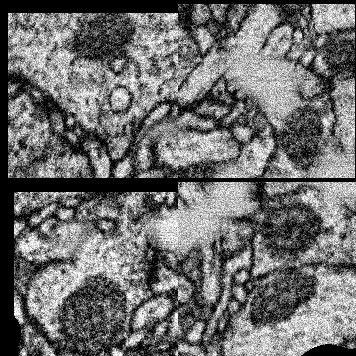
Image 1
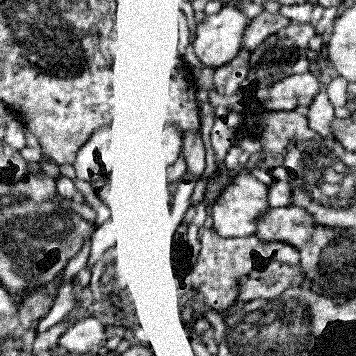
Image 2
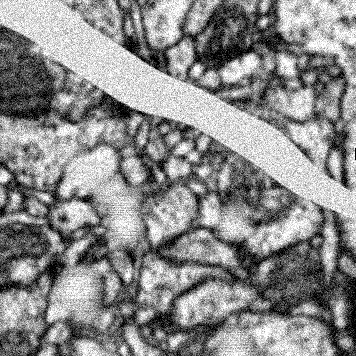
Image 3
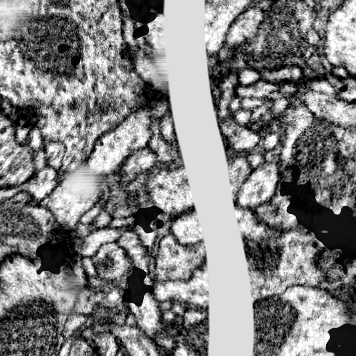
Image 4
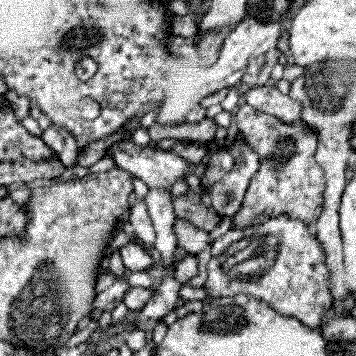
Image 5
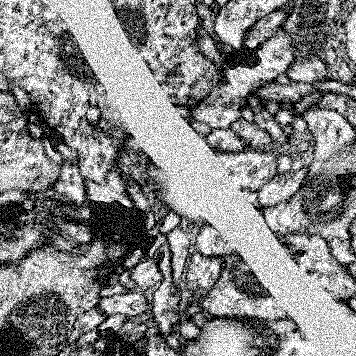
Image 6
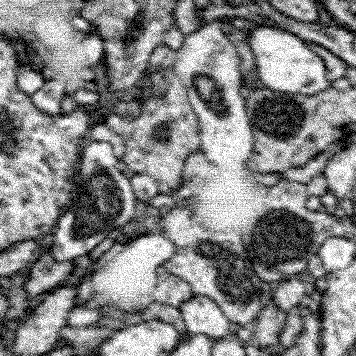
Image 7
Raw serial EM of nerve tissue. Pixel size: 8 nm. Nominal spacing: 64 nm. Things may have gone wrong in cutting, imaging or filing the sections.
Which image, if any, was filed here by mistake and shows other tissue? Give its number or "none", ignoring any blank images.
7

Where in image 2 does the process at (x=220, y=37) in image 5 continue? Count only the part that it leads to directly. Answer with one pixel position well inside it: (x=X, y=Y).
(x=267, y=24)

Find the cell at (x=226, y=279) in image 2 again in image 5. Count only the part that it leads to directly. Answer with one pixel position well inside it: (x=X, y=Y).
(x=188, y=268)

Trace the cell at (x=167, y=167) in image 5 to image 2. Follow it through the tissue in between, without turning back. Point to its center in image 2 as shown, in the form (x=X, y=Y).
(x=236, y=213)

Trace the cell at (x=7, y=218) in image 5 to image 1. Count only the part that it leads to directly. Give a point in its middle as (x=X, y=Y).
(x=53, y=242)

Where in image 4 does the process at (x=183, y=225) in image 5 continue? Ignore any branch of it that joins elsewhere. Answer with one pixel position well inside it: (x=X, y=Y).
(x=193, y=227)

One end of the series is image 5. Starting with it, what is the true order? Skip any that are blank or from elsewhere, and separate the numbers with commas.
5, 1, 6, 4, 3, 2

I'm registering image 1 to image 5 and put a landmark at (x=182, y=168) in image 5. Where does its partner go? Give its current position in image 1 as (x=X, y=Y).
(x=202, y=139)

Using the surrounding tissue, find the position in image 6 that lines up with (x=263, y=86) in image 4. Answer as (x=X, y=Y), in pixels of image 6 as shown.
(x=298, y=86)

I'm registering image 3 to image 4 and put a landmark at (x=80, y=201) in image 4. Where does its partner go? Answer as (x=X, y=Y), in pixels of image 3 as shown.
(x=71, y=218)

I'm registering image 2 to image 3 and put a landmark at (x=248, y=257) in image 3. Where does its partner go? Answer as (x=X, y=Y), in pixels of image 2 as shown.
(x=306, y=233)

